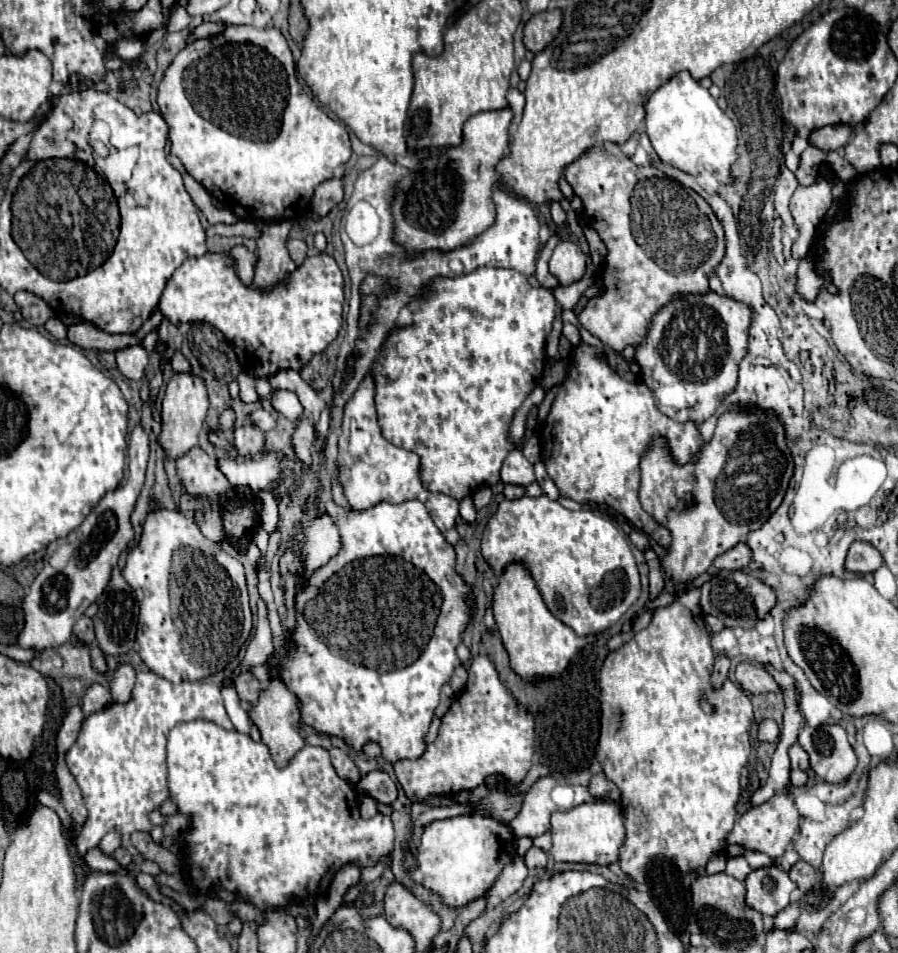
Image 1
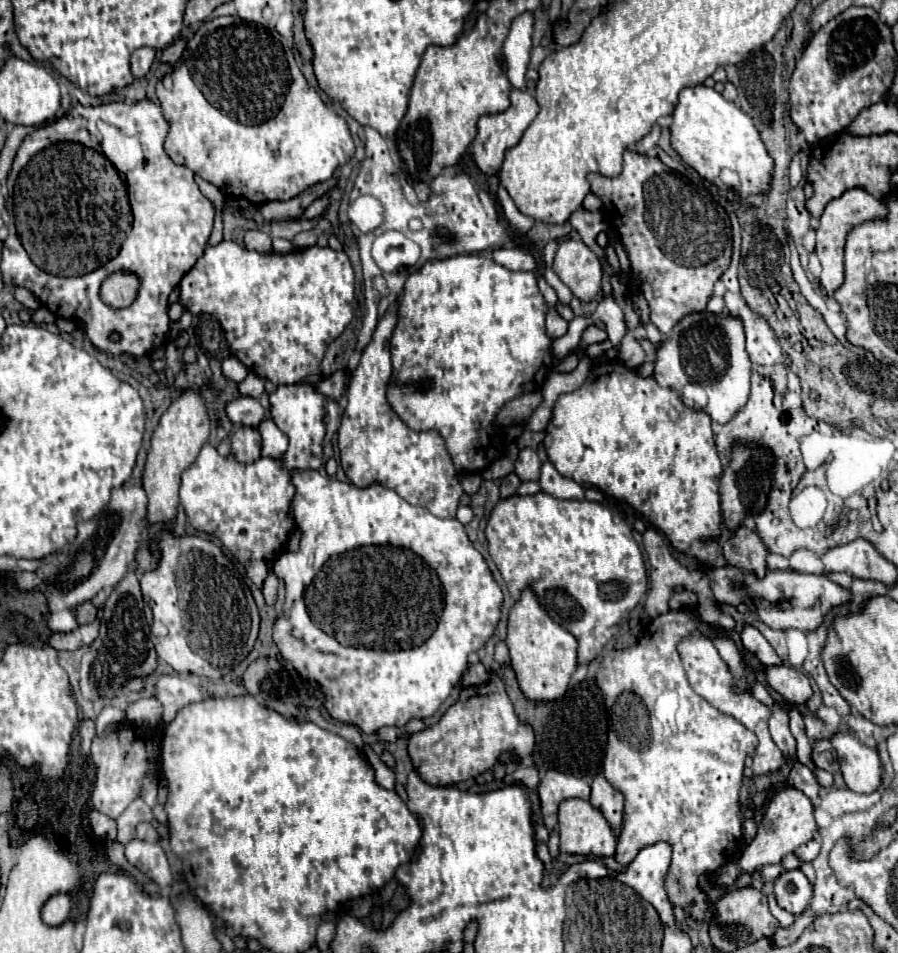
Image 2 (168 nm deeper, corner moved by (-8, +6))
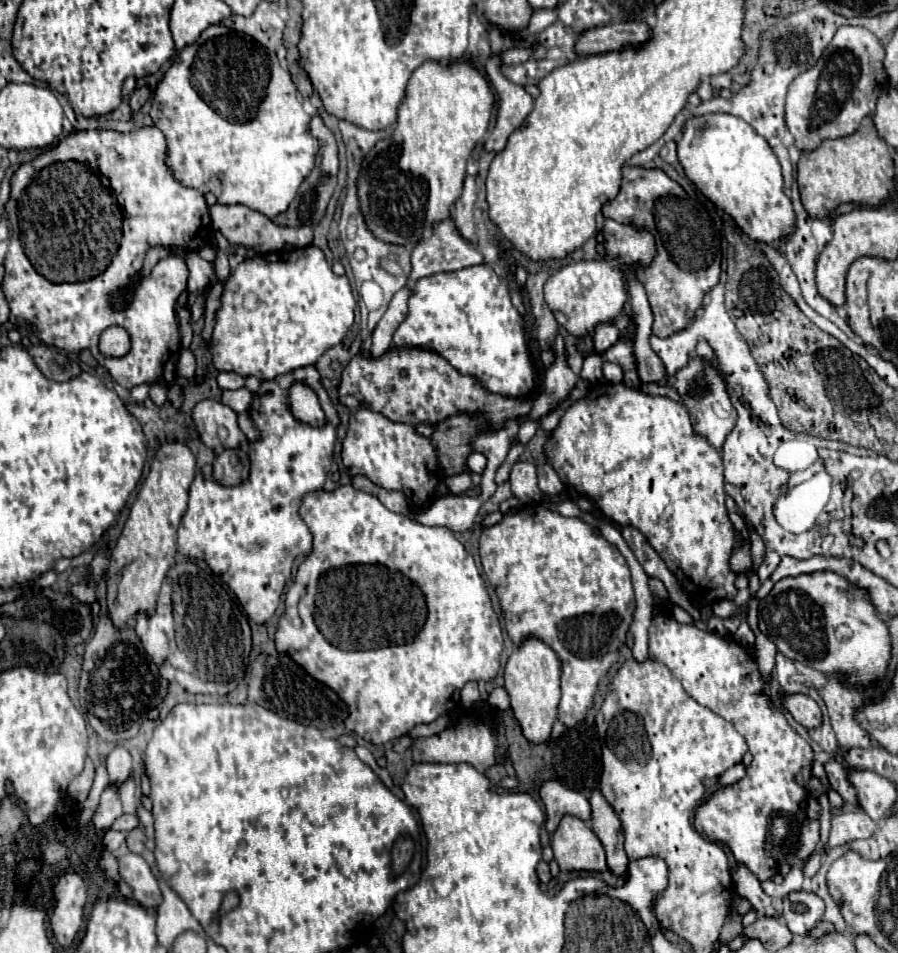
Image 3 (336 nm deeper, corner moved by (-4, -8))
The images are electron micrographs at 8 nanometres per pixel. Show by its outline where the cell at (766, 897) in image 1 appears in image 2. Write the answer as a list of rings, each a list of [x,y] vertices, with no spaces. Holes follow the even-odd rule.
[[[800,869],[784,871],[774,883],[778,905],[794,915],[800,915],[812,901],[812,885]]]

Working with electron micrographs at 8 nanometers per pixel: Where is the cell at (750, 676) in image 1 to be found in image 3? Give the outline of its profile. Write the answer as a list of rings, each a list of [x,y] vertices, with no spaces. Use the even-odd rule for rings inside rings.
[[[780,693],[782,697],[782,705],[790,711],[790,715],[806,729],[812,729],[812,727],[818,727],[820,721],[822,721],[822,713],[820,713],[820,707],[816,705],[814,699],[810,699],[808,695],[802,695],[802,693],[792,693],[792,695],[784,695]]]

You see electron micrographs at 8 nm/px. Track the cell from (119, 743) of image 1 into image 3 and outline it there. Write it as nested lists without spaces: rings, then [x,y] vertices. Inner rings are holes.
[[[108,785],[100,797],[100,805],[94,813],[92,823],[96,829],[110,829],[112,823],[122,815],[122,803],[120,803],[120,793],[116,785]]]

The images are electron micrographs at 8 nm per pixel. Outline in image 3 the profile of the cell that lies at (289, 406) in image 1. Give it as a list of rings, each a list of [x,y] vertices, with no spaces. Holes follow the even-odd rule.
[[[314,367],[262,381],[250,417],[262,431],[260,441],[248,443],[250,489],[224,487],[214,479],[206,481],[202,471],[198,471],[190,487],[188,509],[178,527],[178,553],[190,559],[204,559],[230,585],[248,617],[262,625],[280,603],[280,593],[290,577],[294,559],[308,555],[312,549],[312,535],[298,515],[298,507],[306,493],[322,489],[326,481],[340,419]],[[294,383],[304,383],[318,395],[326,413],[322,427],[312,427],[292,415],[288,395]]]

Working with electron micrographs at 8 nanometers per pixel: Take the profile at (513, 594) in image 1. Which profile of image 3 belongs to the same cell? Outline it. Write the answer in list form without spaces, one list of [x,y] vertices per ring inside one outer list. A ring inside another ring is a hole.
[[[526,637],[508,657],[504,671],[506,691],[510,695],[512,711],[522,725],[522,733],[532,743],[542,743],[550,737],[552,725],[558,715],[560,675],[562,675],[562,661],[554,653],[554,649],[550,649],[538,637]]]

